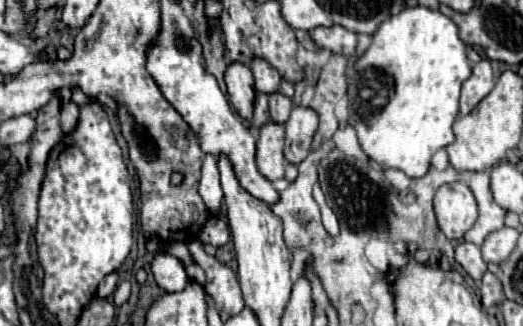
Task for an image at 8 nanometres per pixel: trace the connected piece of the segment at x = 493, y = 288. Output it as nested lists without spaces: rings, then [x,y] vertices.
[[[486,272],[486,274],[484,274],[480,292],[482,292],[482,306],[484,306],[484,308],[490,308],[490,306],[500,304],[500,302],[504,300],[502,284],[500,284],[500,280],[498,280],[492,272]]]

